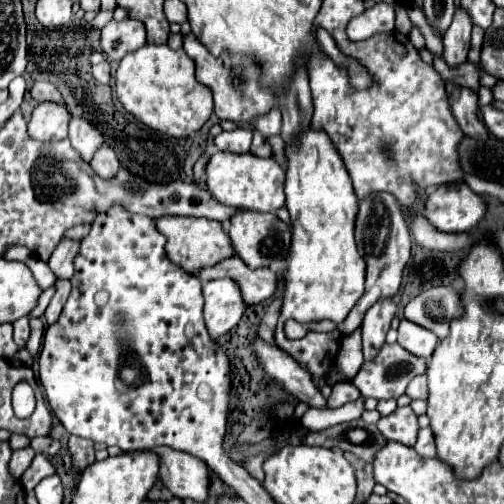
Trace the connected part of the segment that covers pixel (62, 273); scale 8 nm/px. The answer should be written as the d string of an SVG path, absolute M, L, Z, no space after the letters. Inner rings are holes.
M62 237L60 245L54 249L48 265L58 279L72 279L74 275L74 257L80 249L80 241Z

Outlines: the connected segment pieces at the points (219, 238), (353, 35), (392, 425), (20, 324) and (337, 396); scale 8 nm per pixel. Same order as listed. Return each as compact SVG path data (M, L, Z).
M160 217L156 219L156 227L166 237L166 257L188 273L198 273L200 269L216 265L234 255L230 237L218 221L194 217Z
M376 3L348 23L348 37L354 41L368 39L380 31L392 31L396 19L396 7L392 3Z
M398 407L392 415L378 421L378 429L386 439L412 447L416 443L416 433L420 427L418 417L410 407Z
M22 317L22 319L18 319L18 321L14 323L14 341L16 341L16 345L22 349L22 347L26 345L28 337L30 337L30 325L28 325L28 317Z
M336 383L336 385L332 385L332 395L328 397L328 407L336 409L348 401L356 401L358 397L360 397L360 391L352 383Z

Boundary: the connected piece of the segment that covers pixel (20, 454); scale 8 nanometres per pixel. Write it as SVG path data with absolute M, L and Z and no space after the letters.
M24 447L24 449L18 449L12 453L12 459L10 459L10 473L14 477L20 477L32 463L32 459L36 457L36 451L32 447Z

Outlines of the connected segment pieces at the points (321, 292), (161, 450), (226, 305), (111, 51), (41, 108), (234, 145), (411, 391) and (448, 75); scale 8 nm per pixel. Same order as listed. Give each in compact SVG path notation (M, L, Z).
M308 125L290 143L284 145L286 153L286 207L292 219L292 247L290 261L284 273L286 291L284 307L276 327L276 343L290 353L296 361L306 363L312 377L324 377L336 361L340 349L340 331L308 333L302 339L288 339L284 323L288 319L306 323L314 319L344 321L356 301L364 293L366 263L356 251L354 221L358 213L358 197L352 189L350 175L342 163L340 153L326 133Z
M156 447L152 451L160 455L160 481L174 497L198 503L208 501L210 473L204 461L168 447Z
M230 277L206 281L202 285L204 291L204 319L208 325L208 331L214 339L228 333L238 325L246 311L246 303L242 299L240 287L236 281L230 281Z
M132 17L122 21L110 21L102 29L102 53L110 61L120 61L126 53L140 49L146 41L144 23Z
M44 101L32 111L28 133L38 141L60 141L68 137L68 121L70 113L64 103Z
M238 127L234 131L222 131L214 139L214 145L220 151L232 151L232 153L248 153L250 143L252 143L252 131L248 127Z
M418 375L410 381L406 395L410 395L412 399L426 399L428 397L428 379L426 375Z
M434 57L434 69L446 79L446 81L456 81L462 87L470 87L474 91L480 89L480 67L474 63L464 63L458 65L458 69L450 69L448 63L440 57Z

